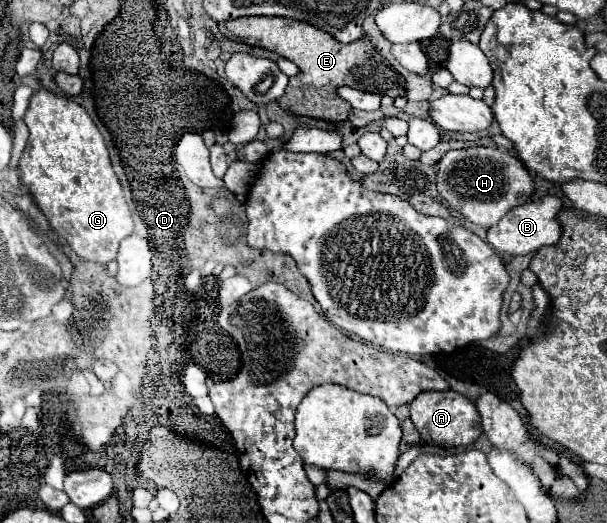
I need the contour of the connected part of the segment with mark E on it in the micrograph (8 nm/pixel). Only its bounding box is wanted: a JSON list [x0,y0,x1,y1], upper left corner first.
[279,21,403,127]

